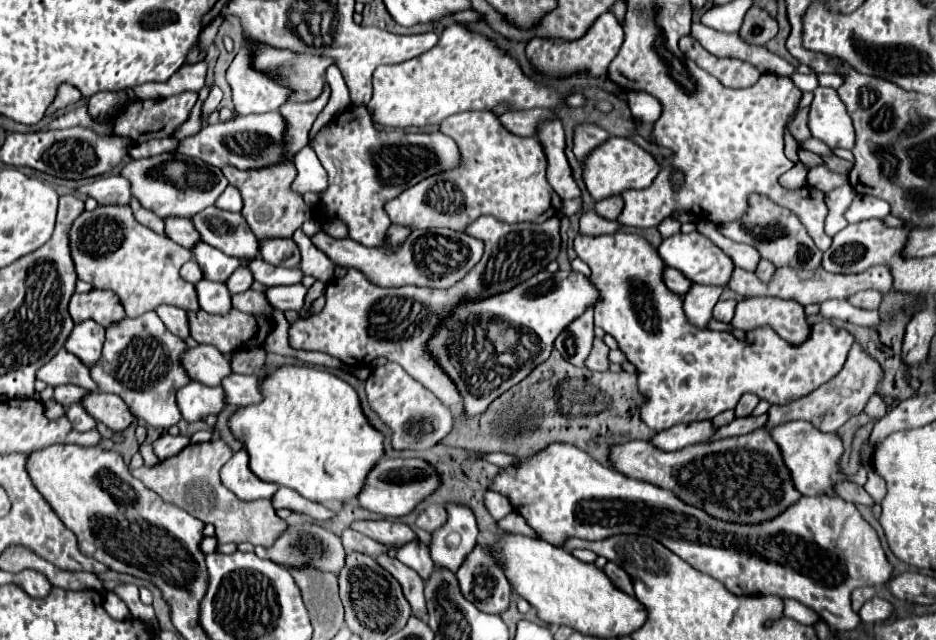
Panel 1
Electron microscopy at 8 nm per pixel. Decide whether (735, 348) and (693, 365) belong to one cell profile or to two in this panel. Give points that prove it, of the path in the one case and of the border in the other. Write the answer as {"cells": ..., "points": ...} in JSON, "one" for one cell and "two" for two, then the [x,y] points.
{"cells":"one","points":[[705,367]]}

